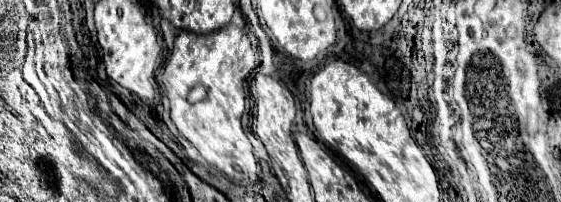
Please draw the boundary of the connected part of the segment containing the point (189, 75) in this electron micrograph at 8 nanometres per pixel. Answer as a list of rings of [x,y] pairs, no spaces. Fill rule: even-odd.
[[[226,25],[224,29],[208,35],[180,31],[162,75],[162,83],[170,97],[170,115],[178,131],[210,165],[218,167],[234,181],[248,181],[258,173],[258,161],[252,155],[252,145],[240,123],[246,105],[244,81],[254,69],[256,55],[248,35],[238,27]],[[196,85],[204,85],[208,89],[208,99],[192,105],[186,97]]]

